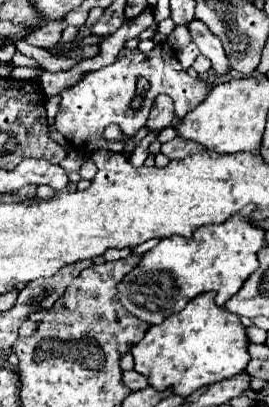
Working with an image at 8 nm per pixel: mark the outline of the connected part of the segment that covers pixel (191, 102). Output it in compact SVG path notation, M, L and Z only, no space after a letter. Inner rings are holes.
M159 43L151 53L141 53L137 49L129 51L123 49L115 63L101 67L97 71L85 73L79 83L73 87L67 87L61 95L59 113L55 117L55 129L81 153L91 153L95 149L109 149L109 151L121 151L121 141L107 141L103 137L103 131L107 125L115 123L119 125L123 135L135 135L145 123L149 109L159 93L167 93L175 101L175 115L183 119L189 111L193 111L207 95L205 83L199 79L191 79L187 71L177 61L175 49L171 49L167 43ZM137 77L145 77L151 83L151 89L145 95L145 101L139 109L133 109L133 97L135 97L135 81Z

